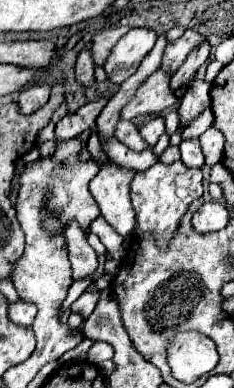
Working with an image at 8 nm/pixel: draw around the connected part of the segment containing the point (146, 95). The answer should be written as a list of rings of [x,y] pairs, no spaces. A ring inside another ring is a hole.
[[[157,70],[153,76],[149,76],[139,86],[139,90],[133,94],[133,98],[125,104],[125,108],[121,110],[121,118],[131,120],[139,114],[161,112],[169,106],[175,106],[179,100],[169,90],[169,74],[165,74],[163,70]]]

